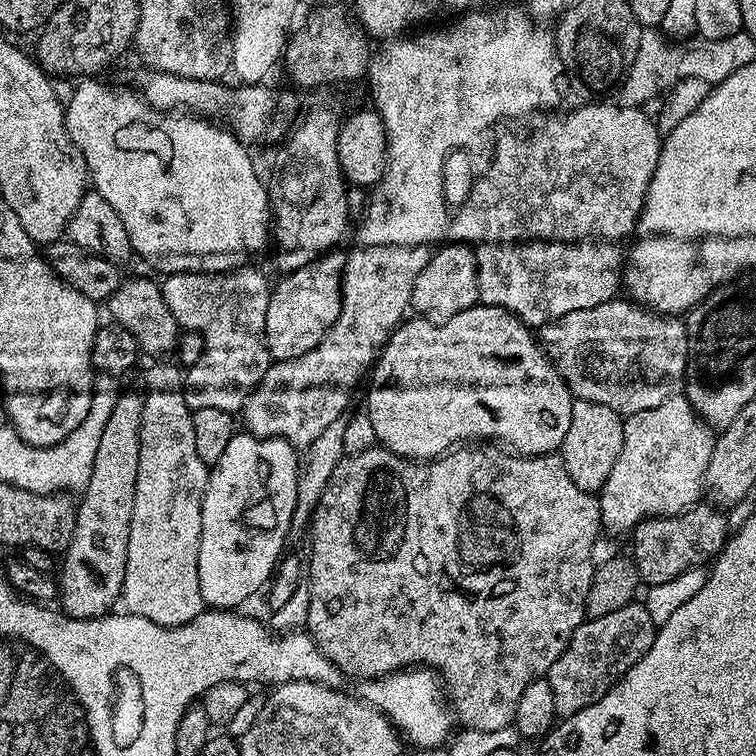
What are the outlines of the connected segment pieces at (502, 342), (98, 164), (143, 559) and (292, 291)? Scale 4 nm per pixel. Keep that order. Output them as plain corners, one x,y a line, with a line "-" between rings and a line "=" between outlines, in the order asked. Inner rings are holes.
479,303
475,308
462,310
448,320
439,322
432,318
405,319
400,327
392,331
391,336
380,349
370,372
370,380
371,376
372,385
368,388
366,414
370,418
370,422
374,422
376,439
383,447
389,448
394,454
406,457
407,460
421,462
434,460
443,456
445,452
457,446
467,445
469,442
499,442
521,456
547,456
560,449
566,438
566,430
570,426
570,414
574,399
572,392
558,374
550,357
538,343
533,329
515,316
513,312
507,312
505,308
495,308
489,304
=
84,78
72,92
72,97
66,100
64,109
64,128
70,134
74,146
82,150
84,161
88,167
91,187
110,206
114,206
118,218
122,218
122,226
126,226
126,234
130,234
132,251
137,257
141,256
152,268
157,268
161,274
175,272
201,272
201,273
226,273
238,269
245,263
247,256
260,252
270,244
270,229
274,224
272,215
272,202
270,192
264,189
262,181
256,177
256,168
248,157
249,149
227,127
213,122
207,118
201,118
195,114
179,112
159,112
152,108
139,92
128,88
115,88
112,84
103,84
100,78
=
152,362
152,365
144,372
144,388
142,395
142,426
140,427
140,453
138,454
138,482
134,486
134,514
130,518
130,542
126,550
126,574
124,575
124,590
122,604
127,611
134,616
141,616
150,622
154,622
163,628
177,628
194,618
198,618
200,612
205,611
206,605
202,598
202,590
198,586
198,554
200,553
200,539
202,538
202,498
206,494
208,485
209,465
198,458
198,449
194,446
194,426
192,425
193,410
188,408
184,397
185,373
175,363
=
333,250
298,270
281,275
269,294
266,309
266,342
273,361
298,358
319,346
320,339
340,317
340,287
345,253

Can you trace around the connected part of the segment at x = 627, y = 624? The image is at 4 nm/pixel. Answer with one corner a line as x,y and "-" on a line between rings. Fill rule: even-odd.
633,602
622,606
622,610
612,611
611,614
585,619
584,623
578,626
578,630
574,630
566,650
560,655
558,662
550,666
546,677
554,692
556,716
560,718
573,716
578,714
578,710
586,710
586,706
598,702
598,698
607,694
627,674
630,666
637,664
647,654
656,637
657,627
644,602

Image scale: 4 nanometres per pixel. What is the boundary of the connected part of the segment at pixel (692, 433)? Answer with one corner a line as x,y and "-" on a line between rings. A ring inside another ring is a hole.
687,395
666,398
662,406
638,410
624,420
622,454
598,493
600,522
612,532
631,533
643,520
676,516
692,507
705,491
704,475
716,445
713,429
692,409

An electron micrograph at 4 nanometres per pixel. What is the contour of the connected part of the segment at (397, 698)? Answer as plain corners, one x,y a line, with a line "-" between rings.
413,666
399,672
392,672
379,680
363,681
362,687
364,687
362,693
364,703
383,712
407,743
409,740
416,748
442,746
444,748
449,743
454,732
454,729
452,730
454,712
446,699
445,685
433,669
427,666

